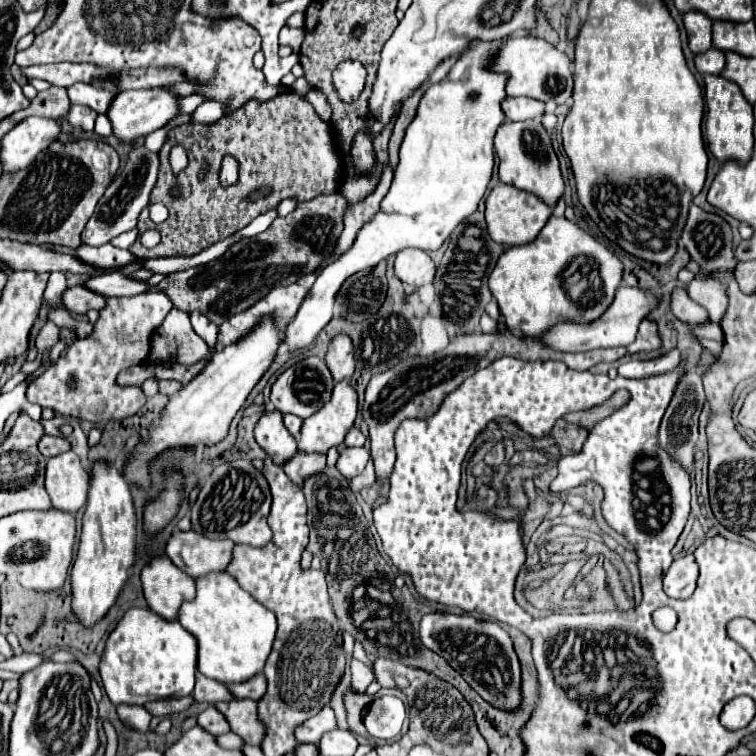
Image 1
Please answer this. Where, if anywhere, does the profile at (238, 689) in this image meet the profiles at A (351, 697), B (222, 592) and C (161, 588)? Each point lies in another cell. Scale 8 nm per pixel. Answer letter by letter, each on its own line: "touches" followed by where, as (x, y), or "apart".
A: apart
B: touches (244, 680)
C: apart

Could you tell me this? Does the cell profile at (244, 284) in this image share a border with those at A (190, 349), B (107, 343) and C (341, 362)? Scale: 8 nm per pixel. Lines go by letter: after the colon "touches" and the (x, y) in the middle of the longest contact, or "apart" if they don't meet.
A: touches (181, 310)
B: touches (168, 297)
C: apart

